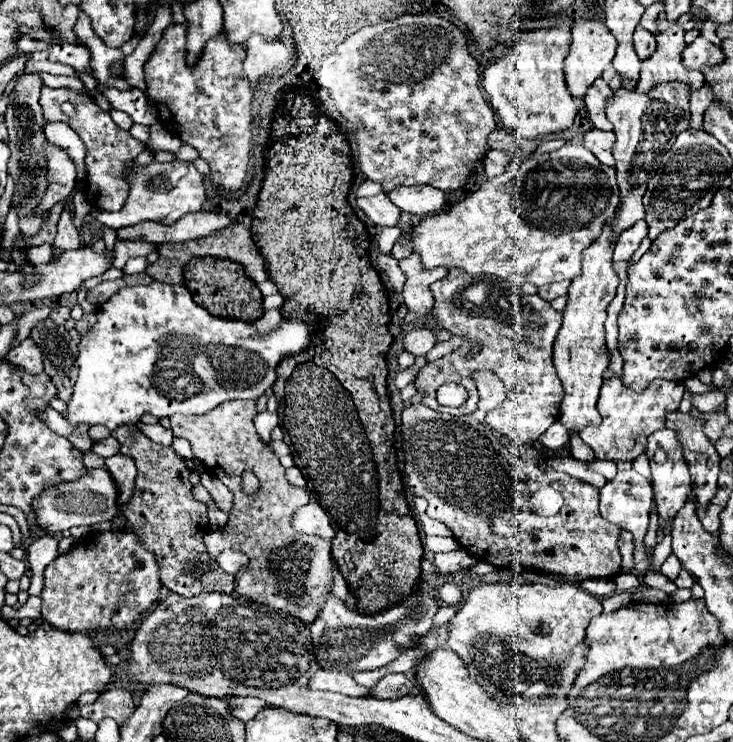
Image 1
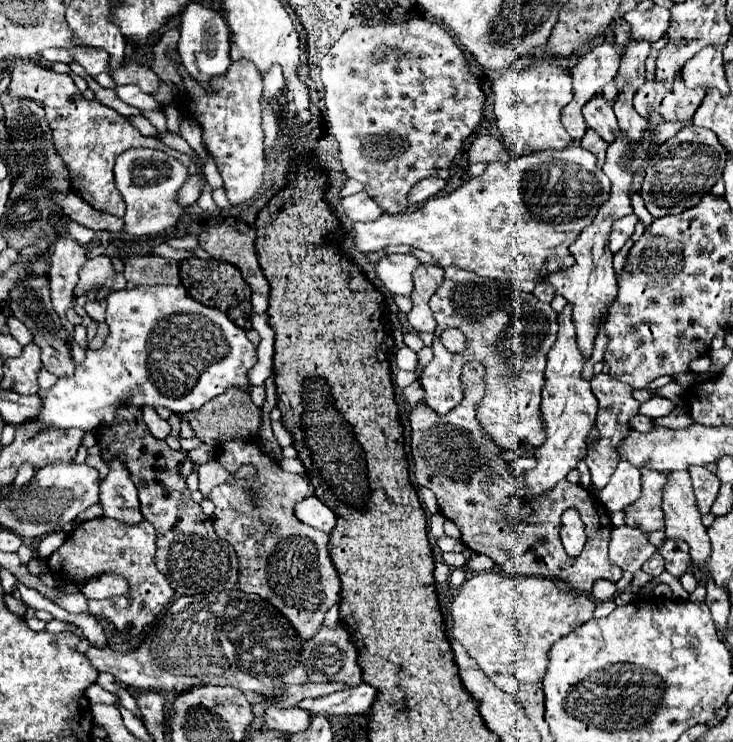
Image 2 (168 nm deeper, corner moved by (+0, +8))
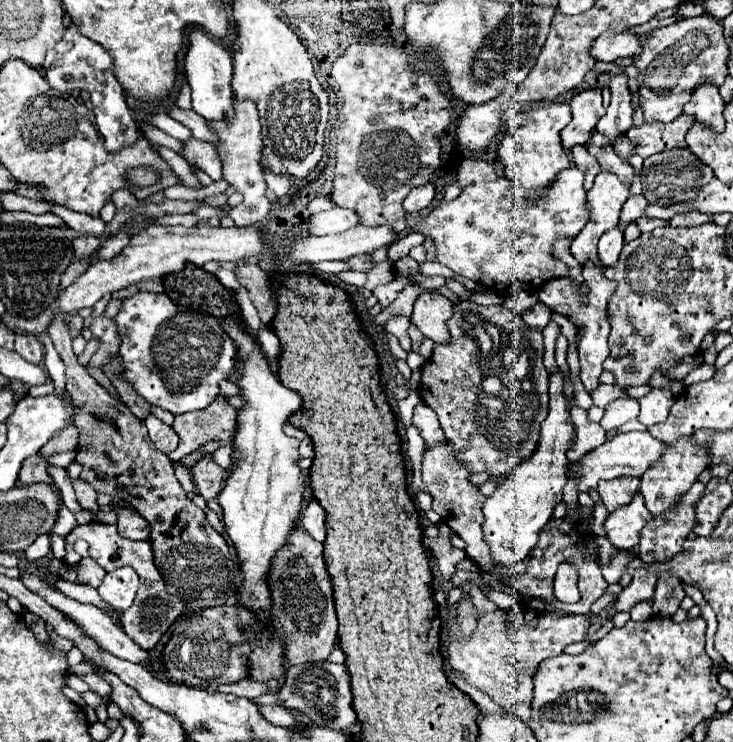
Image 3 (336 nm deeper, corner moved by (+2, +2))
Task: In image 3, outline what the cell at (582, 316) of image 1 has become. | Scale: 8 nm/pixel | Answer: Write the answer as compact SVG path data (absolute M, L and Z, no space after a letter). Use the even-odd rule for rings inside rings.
M562 373L550 375L550 411L546 421L542 423L540 443L536 453L524 461L514 475L506 477L504 483L496 487L496 491L484 501L482 513L484 513L484 541L490 547L490 557L502 565L512 567L528 557L528 553L534 549L540 531L550 521L554 507L562 501L562 487L568 481L568 467L570 461L566 457L566 451L572 443L572 425L568 423L570 413L566 405L564 391L564 379Z

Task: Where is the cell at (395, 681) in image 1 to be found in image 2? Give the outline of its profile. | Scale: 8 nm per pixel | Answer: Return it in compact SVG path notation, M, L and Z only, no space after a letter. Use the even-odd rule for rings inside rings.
M360 683L360 687L350 687L340 693L332 693L318 699L304 699L298 703L298 707L320 715L368 715L376 697L376 687Z

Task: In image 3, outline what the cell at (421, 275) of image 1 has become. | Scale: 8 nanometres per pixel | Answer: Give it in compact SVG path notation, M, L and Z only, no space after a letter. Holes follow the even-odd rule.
M428 291L416 299L414 313L410 319L424 333L424 337L432 339L434 343L448 343L450 333L446 321L450 319L450 313L452 303L446 297L438 295L436 291Z

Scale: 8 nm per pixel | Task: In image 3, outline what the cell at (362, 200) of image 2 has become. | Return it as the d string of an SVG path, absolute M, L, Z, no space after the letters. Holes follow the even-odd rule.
M334 207L330 211L310 217L308 219L308 233L310 235L332 235L332 233L342 233L354 225L358 225L356 213L352 213L350 209Z

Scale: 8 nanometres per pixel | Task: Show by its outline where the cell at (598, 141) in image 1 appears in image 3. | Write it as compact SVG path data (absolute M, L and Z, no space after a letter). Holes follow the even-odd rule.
M578 145L572 149L572 163L584 173L584 189L590 191L594 177L600 173L598 161L588 153L588 149L584 145Z

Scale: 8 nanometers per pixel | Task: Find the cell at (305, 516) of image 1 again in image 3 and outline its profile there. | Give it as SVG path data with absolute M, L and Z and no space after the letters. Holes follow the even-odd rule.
M312 499L306 507L304 507L304 513L302 513L302 527L316 539L316 541L324 541L326 537L326 513L324 509L320 507L320 503L316 499Z

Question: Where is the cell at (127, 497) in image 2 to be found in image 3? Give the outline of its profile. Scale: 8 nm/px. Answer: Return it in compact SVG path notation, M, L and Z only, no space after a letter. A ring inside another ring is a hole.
M114 507L118 513L118 533L128 539L138 539L138 541L148 541L150 539L150 525L146 525L146 519L140 517L132 509L124 507Z

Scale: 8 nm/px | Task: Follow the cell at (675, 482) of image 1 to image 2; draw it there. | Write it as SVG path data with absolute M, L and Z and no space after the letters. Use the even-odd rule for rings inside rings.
M648 467L640 469L642 473L642 495L632 507L626 511L626 525L640 527L642 531L664 529L664 513L662 513L662 489L668 483L668 475L658 471L648 471Z

